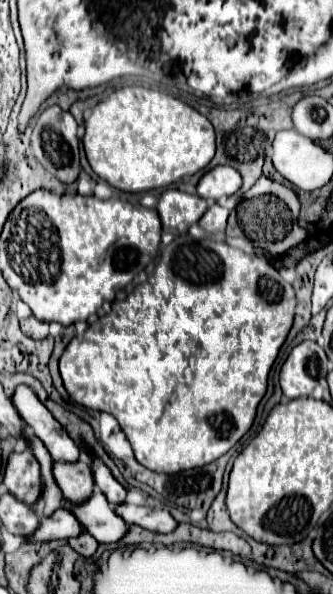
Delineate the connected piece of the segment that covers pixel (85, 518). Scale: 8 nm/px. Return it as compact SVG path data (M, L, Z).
M93 489L91 497L81 503L75 505L71 501L63 501L63 507L69 509L75 519L83 525L83 529L93 535L99 543L117 543L127 529L127 523L123 523L123 519L119 519L119 515L115 515L113 505L107 503L107 499L103 499L103 493L99 489Z

